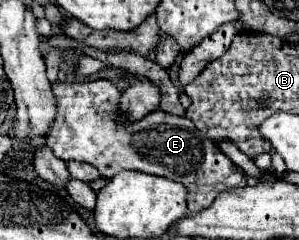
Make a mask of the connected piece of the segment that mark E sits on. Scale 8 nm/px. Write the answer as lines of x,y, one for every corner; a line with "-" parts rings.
88,81
88,83
54,83
52,93
58,101
58,115
52,125
52,133
48,135
48,147
52,153
62,159
62,161
82,161
94,165
100,175
112,179
116,173
124,169
132,171
142,171
150,175
160,175
172,181
182,183
188,189
188,211
190,213
200,213
208,205
212,205
212,199
218,197
224,189
232,187
246,187
246,173
236,167
204,133
200,133
188,117
176,117
164,111
154,111
148,113
144,119
136,123
124,123
122,117
116,115
118,101
120,101
120,91
114,83
110,81

